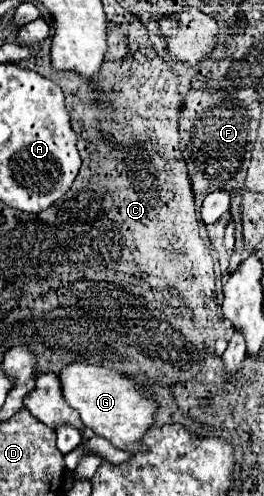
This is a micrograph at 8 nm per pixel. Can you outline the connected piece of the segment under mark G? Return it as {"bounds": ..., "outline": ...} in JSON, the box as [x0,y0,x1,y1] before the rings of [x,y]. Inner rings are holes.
{"bounds":[59,362,157,452],"outline":[[[83,362],[67,364],[59,374],[61,380],[61,392],[65,402],[79,412],[81,422],[95,432],[95,436],[101,436],[109,440],[119,450],[137,452],[145,450],[145,446],[139,442],[141,436],[147,432],[147,428],[153,422],[153,414],[157,404],[135,388],[135,382],[129,380],[125,374],[113,372],[109,368],[91,366]]]}

